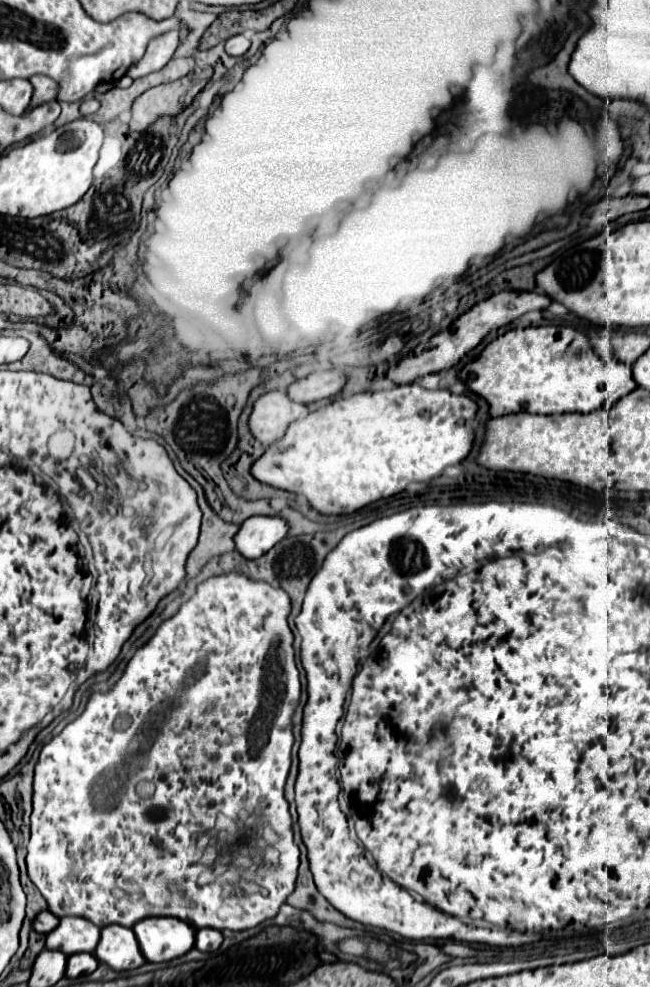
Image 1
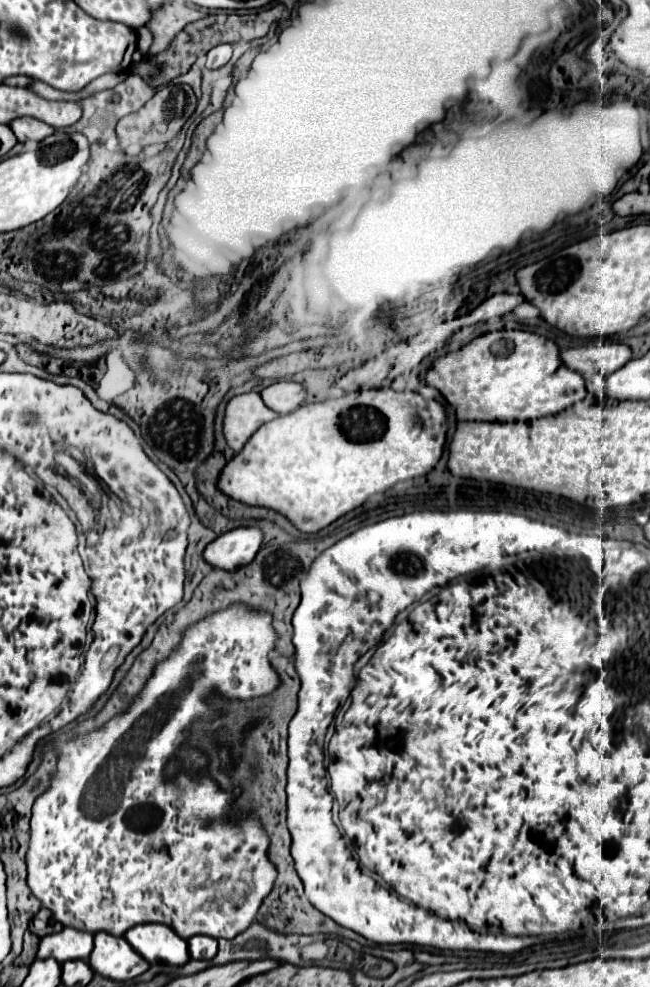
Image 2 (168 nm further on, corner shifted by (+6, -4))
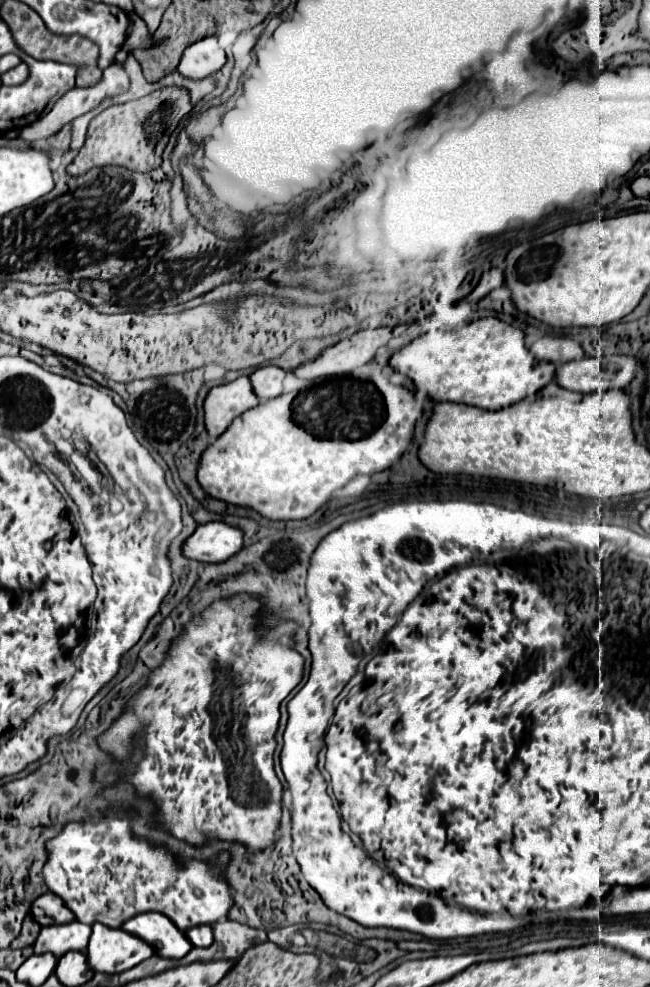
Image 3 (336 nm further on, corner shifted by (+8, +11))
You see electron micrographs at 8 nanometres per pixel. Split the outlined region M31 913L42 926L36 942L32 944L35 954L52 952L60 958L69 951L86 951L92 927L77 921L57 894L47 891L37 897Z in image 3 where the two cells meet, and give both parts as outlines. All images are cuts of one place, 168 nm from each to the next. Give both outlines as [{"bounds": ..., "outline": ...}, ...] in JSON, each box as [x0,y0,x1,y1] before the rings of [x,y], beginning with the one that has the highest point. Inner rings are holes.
[{"bounds":[31,891,75,926],"outline":[[[51,891],[34,900],[31,911],[34,919],[42,926],[73,922],[75,915],[65,906],[63,900]]]},{"bounds":[32,920,92,958],"outline":[[[77,920],[67,922],[67,924],[41,927],[32,948],[34,948],[35,954],[52,952],[57,958],[69,951],[85,952],[91,933],[92,927],[90,925],[82,924]]]}]

